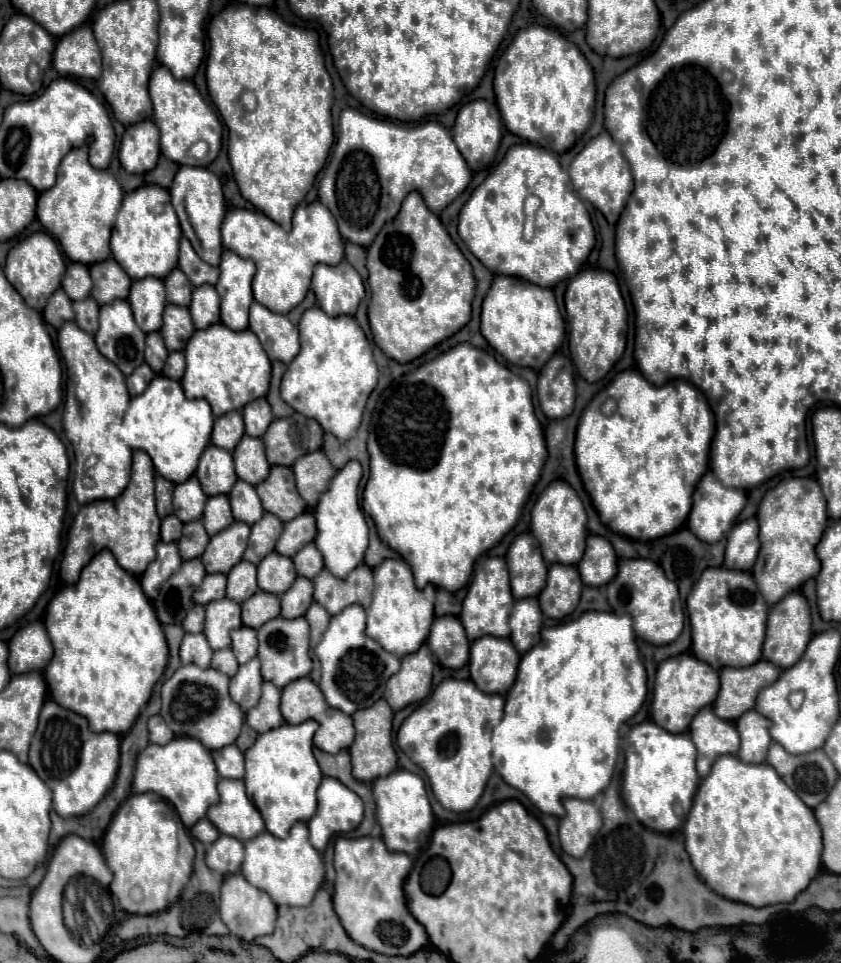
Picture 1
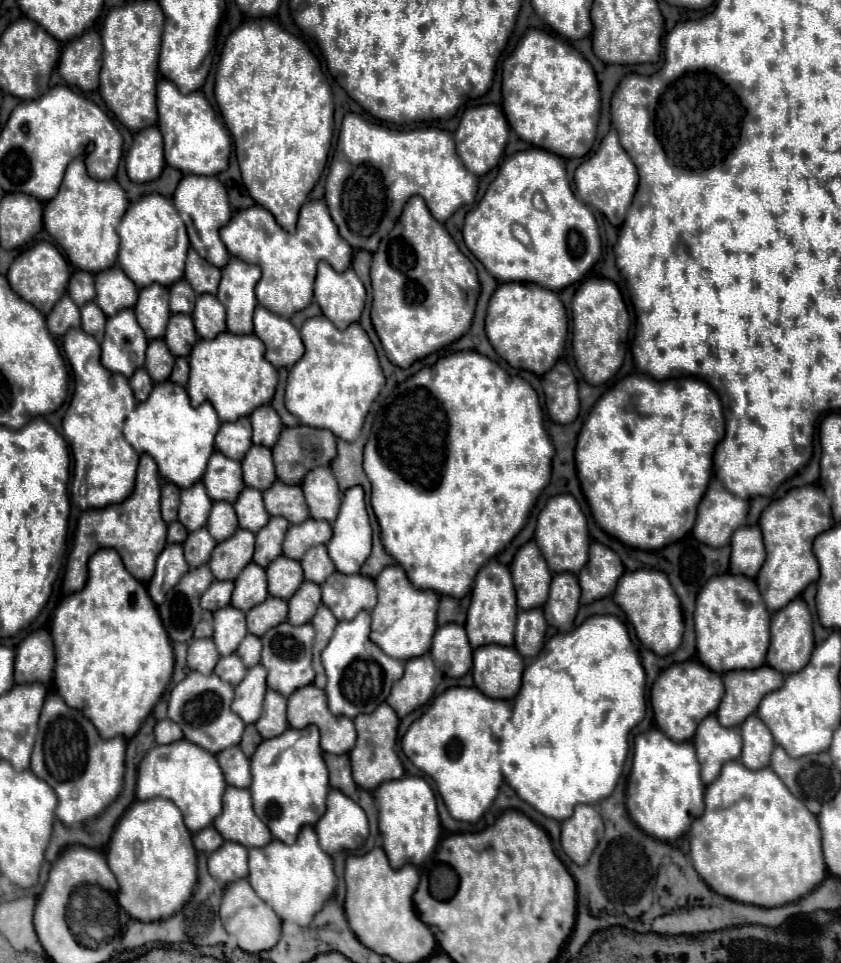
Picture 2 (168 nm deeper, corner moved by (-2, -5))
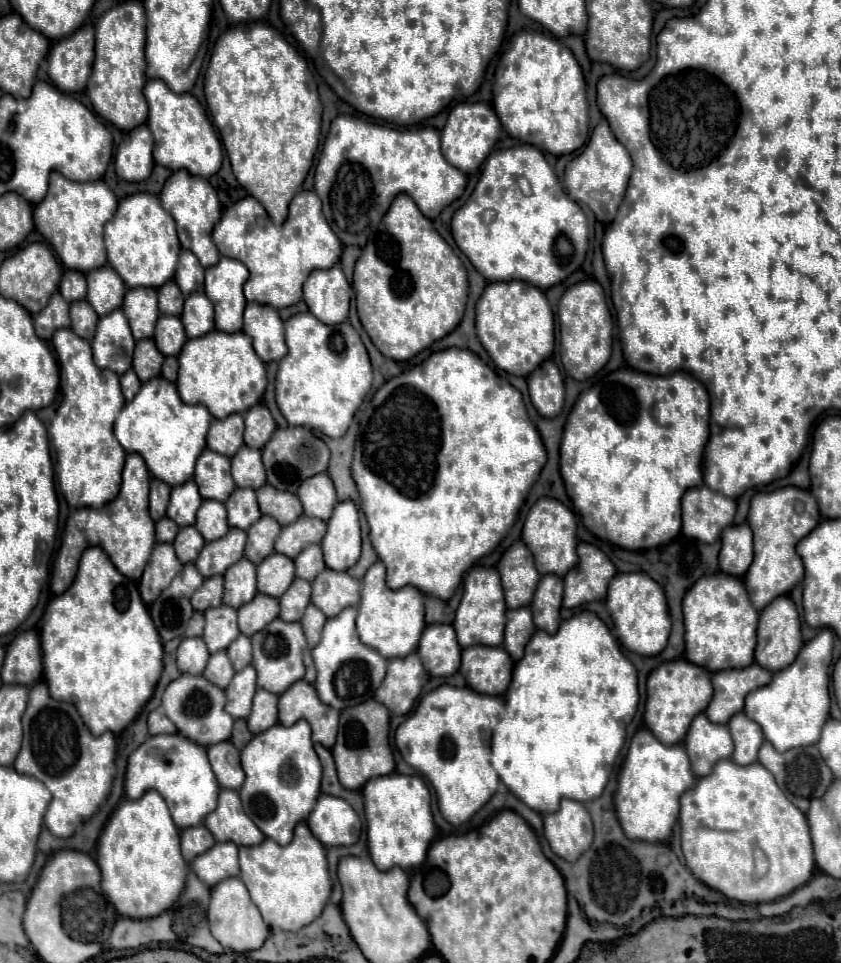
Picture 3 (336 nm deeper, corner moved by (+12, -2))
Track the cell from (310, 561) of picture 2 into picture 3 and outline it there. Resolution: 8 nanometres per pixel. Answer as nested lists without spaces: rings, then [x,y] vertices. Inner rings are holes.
[[[308,545],[308,547],[294,559],[294,563],[296,563],[296,577],[306,579],[306,581],[314,581],[314,577],[316,577],[318,573],[322,573],[322,569],[326,569],[320,545]]]

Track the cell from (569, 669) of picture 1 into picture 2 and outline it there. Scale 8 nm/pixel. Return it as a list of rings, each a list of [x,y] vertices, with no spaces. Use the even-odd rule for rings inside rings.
[[[590,616],[578,628],[564,632],[564,634],[554,634],[546,642],[542,652],[536,656],[536,660],[530,664],[530,668],[526,666],[520,692],[516,694],[515,698],[508,700],[510,706],[512,706],[512,714],[498,732],[498,764],[500,764],[500,772],[502,772],[502,784],[506,783],[508,786],[512,786],[512,790],[524,802],[528,802],[538,812],[542,812],[544,816],[554,818],[554,820],[566,820],[568,816],[572,816],[572,810],[574,810],[576,804],[594,804],[598,800],[608,798],[612,794],[616,782],[618,782],[618,776],[622,774],[622,766],[624,766],[624,760],[626,760],[626,754],[628,754],[628,732],[646,714],[644,686],[646,686],[646,674],[644,674],[644,668],[640,664],[640,656],[638,656],[632,640],[630,640],[626,624],[622,620],[618,620],[616,616]]]

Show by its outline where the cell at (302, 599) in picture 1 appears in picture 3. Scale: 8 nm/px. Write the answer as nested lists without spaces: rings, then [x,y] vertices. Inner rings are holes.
[[[294,579],[294,585],[280,597],[280,619],[300,621],[310,603],[310,583],[304,579]]]

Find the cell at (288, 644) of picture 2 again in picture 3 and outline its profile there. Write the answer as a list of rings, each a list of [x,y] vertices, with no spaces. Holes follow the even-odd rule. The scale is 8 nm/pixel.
[[[274,619],[266,629],[254,633],[252,637],[254,649],[254,669],[258,673],[258,687],[270,693],[284,693],[294,681],[304,677],[304,663],[302,663],[302,647],[306,647],[306,637],[300,623],[286,623],[282,619]]]

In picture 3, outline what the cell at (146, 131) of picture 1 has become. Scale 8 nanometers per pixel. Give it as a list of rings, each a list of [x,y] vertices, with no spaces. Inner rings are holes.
[[[148,125],[132,129],[122,143],[118,145],[114,165],[116,173],[124,181],[144,181],[150,177],[154,159],[152,159],[152,133]]]

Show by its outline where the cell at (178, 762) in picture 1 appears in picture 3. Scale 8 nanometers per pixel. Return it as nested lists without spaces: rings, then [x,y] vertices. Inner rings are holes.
[[[174,733],[174,735],[154,735],[130,755],[124,789],[128,799],[142,797],[146,789],[158,789],[158,793],[162,793],[170,809],[174,823],[180,829],[186,829],[202,825],[206,815],[216,809],[220,785],[210,769],[206,747],[186,739],[180,733]]]

